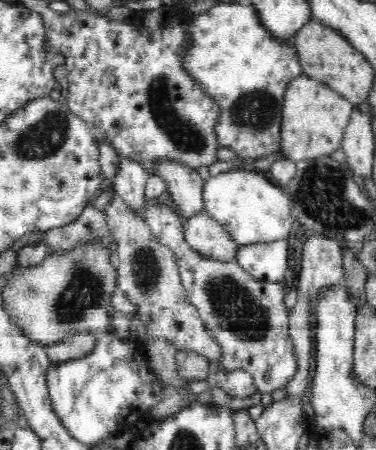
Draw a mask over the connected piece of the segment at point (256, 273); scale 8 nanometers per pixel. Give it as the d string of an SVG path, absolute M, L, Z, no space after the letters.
M286 239L269 243L253 243L241 246L235 262L248 271L253 279L269 283L282 282L288 266L289 246Z

